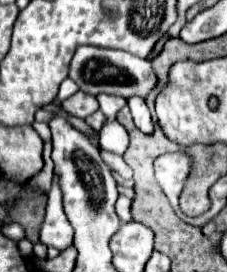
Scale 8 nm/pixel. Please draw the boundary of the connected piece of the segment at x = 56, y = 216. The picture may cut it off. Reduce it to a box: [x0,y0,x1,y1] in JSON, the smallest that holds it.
[40,176,72,250]

